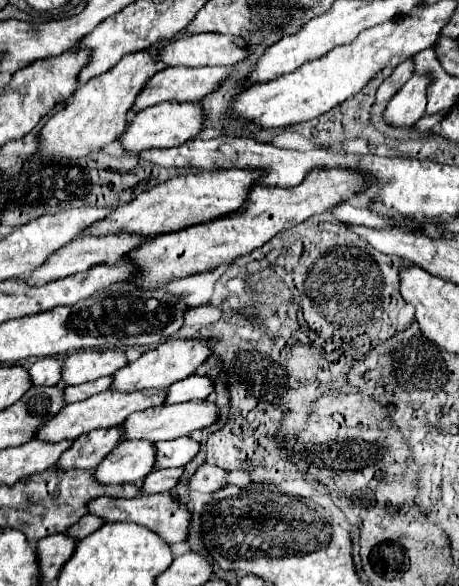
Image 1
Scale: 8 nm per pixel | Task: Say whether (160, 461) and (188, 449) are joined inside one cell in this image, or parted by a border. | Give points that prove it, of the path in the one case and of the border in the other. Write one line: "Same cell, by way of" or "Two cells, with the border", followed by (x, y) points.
Same cell, by way of (167, 463)

